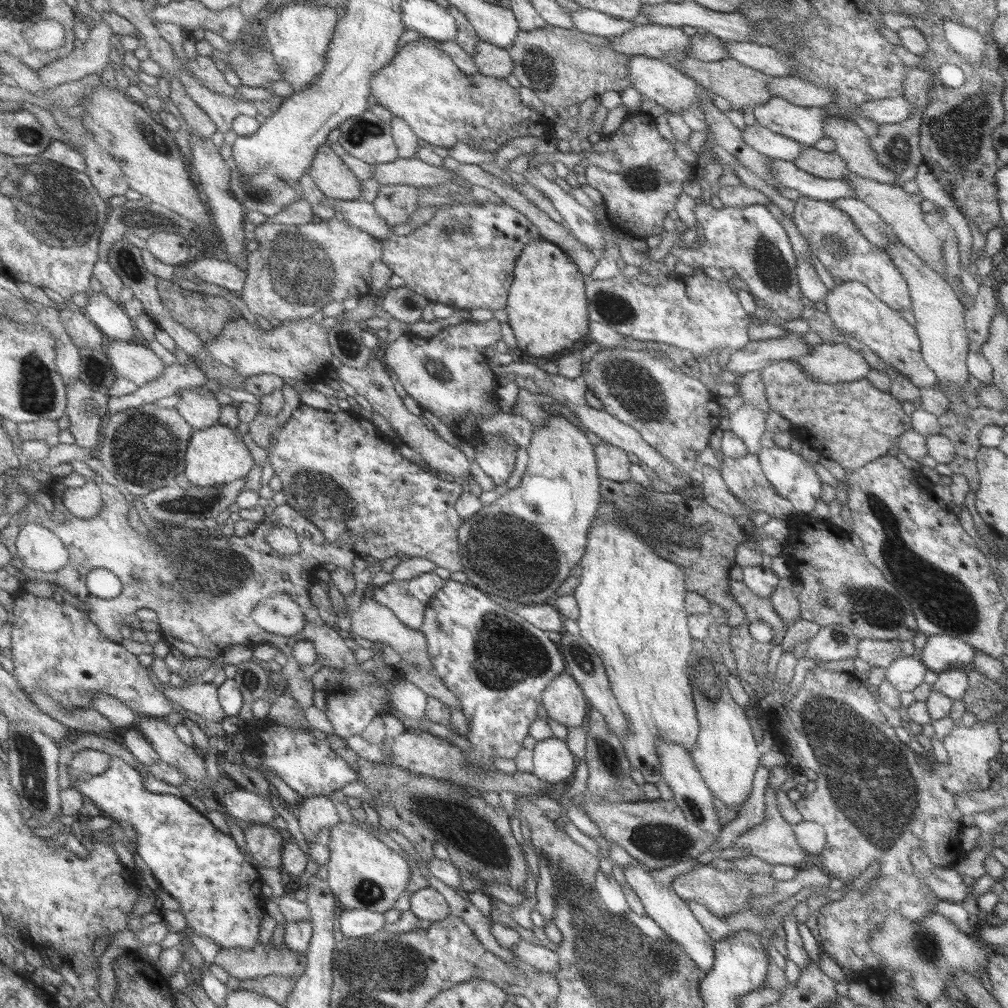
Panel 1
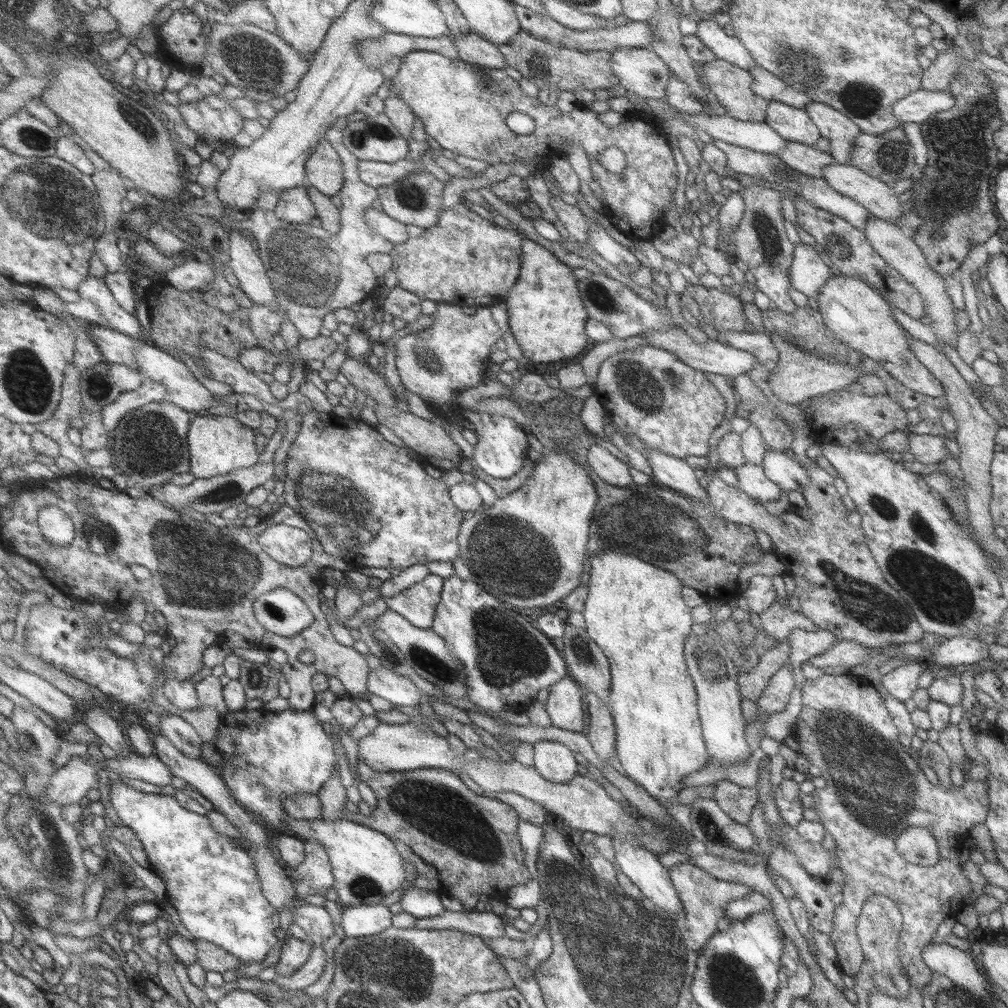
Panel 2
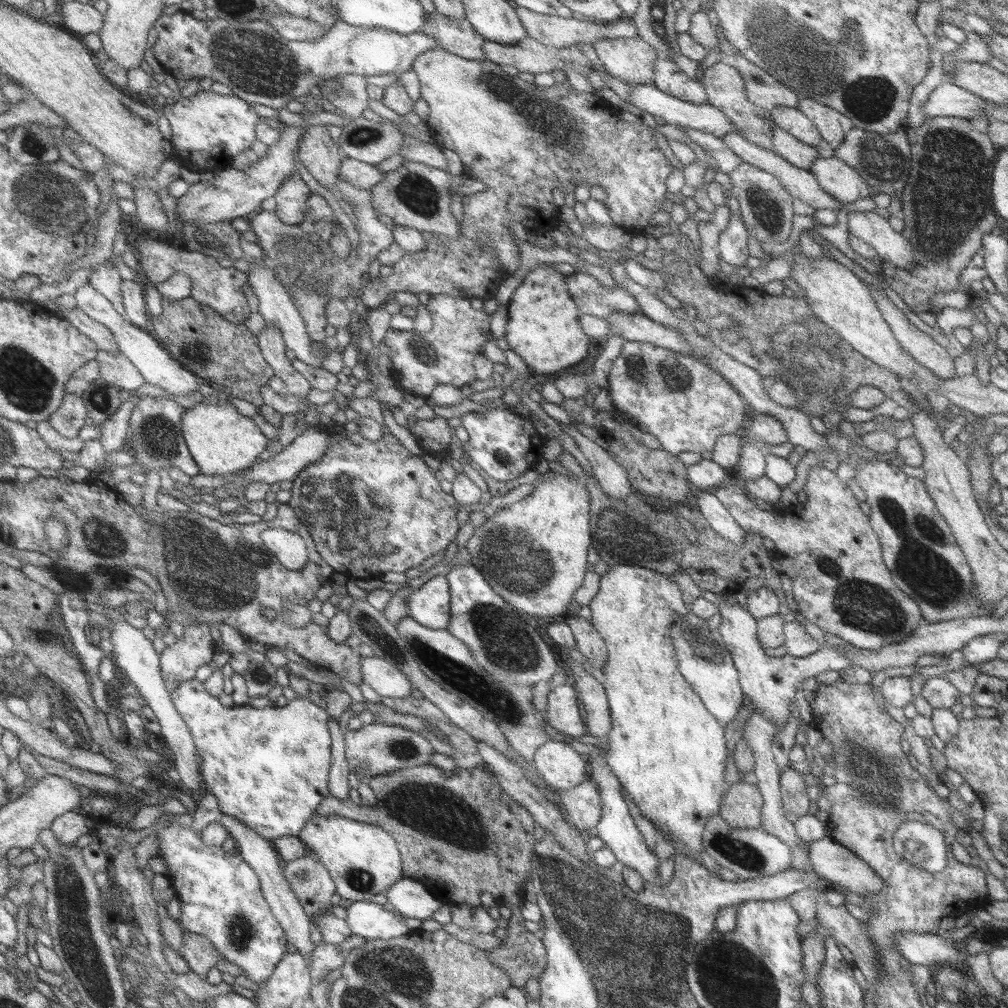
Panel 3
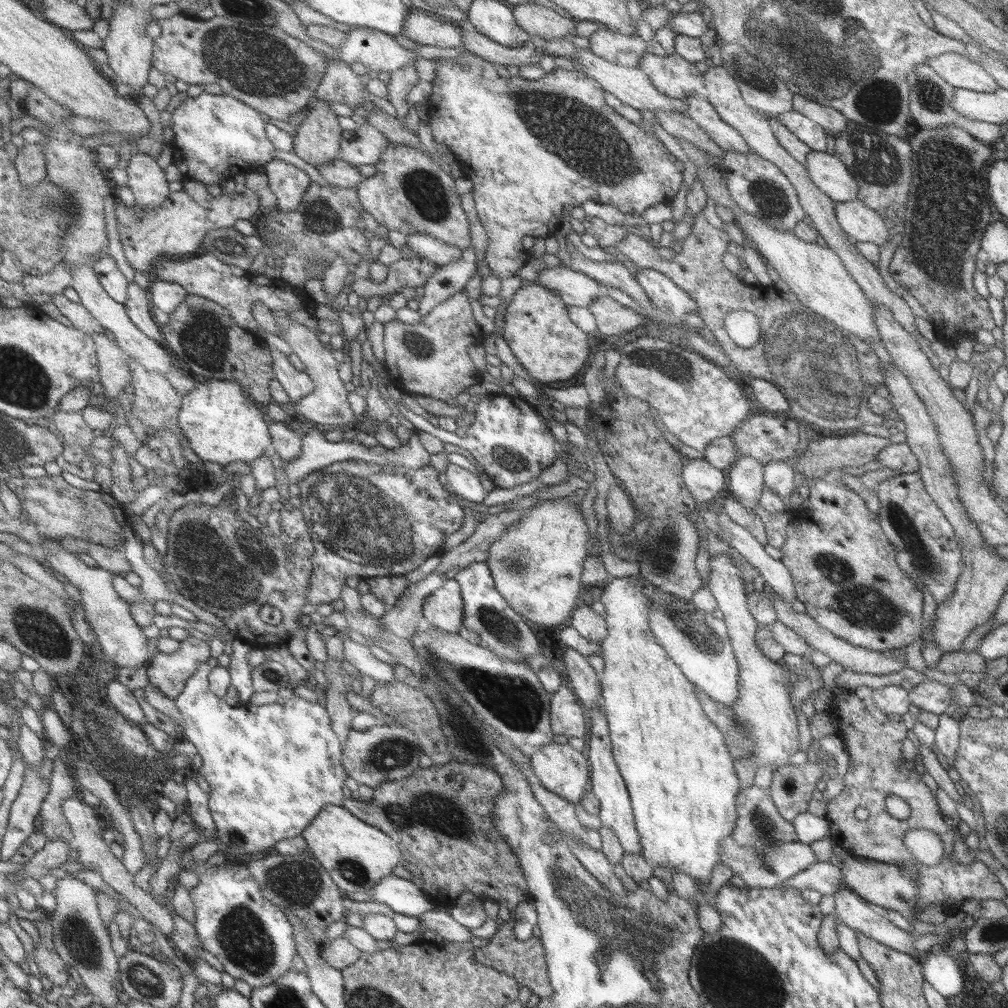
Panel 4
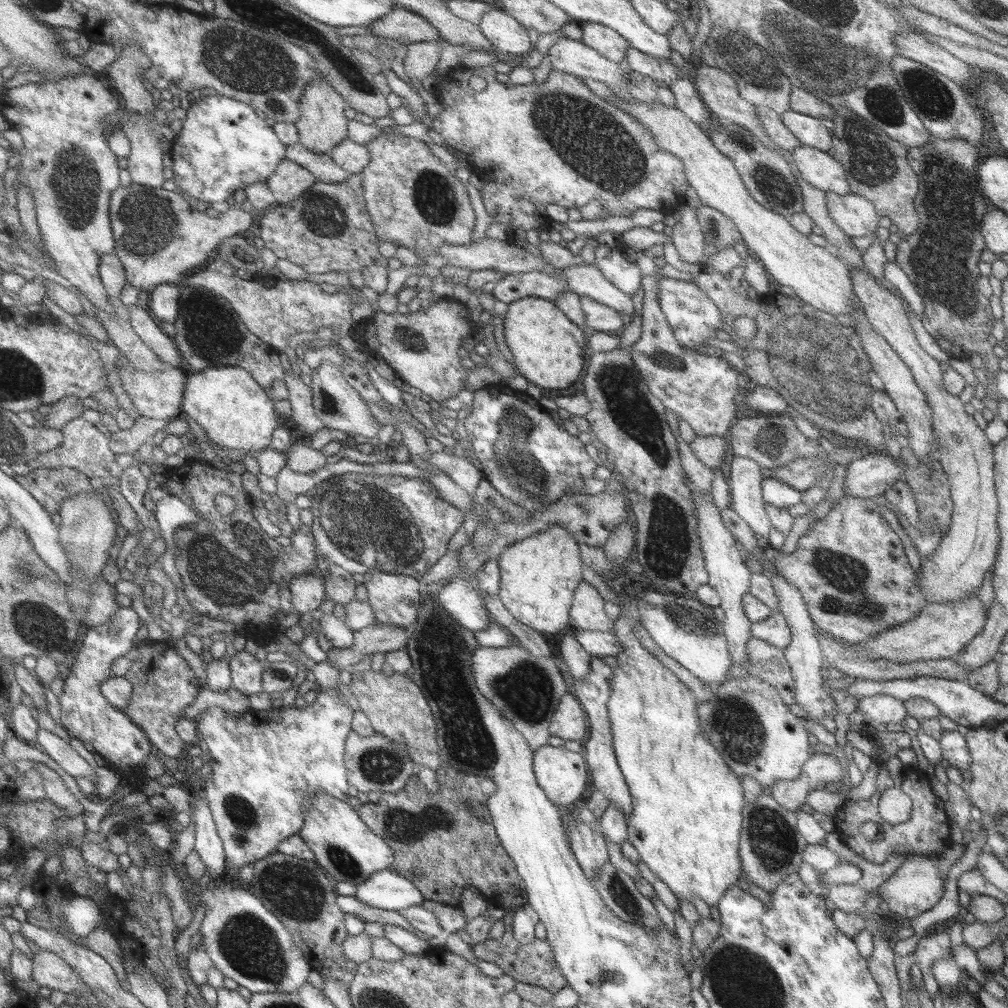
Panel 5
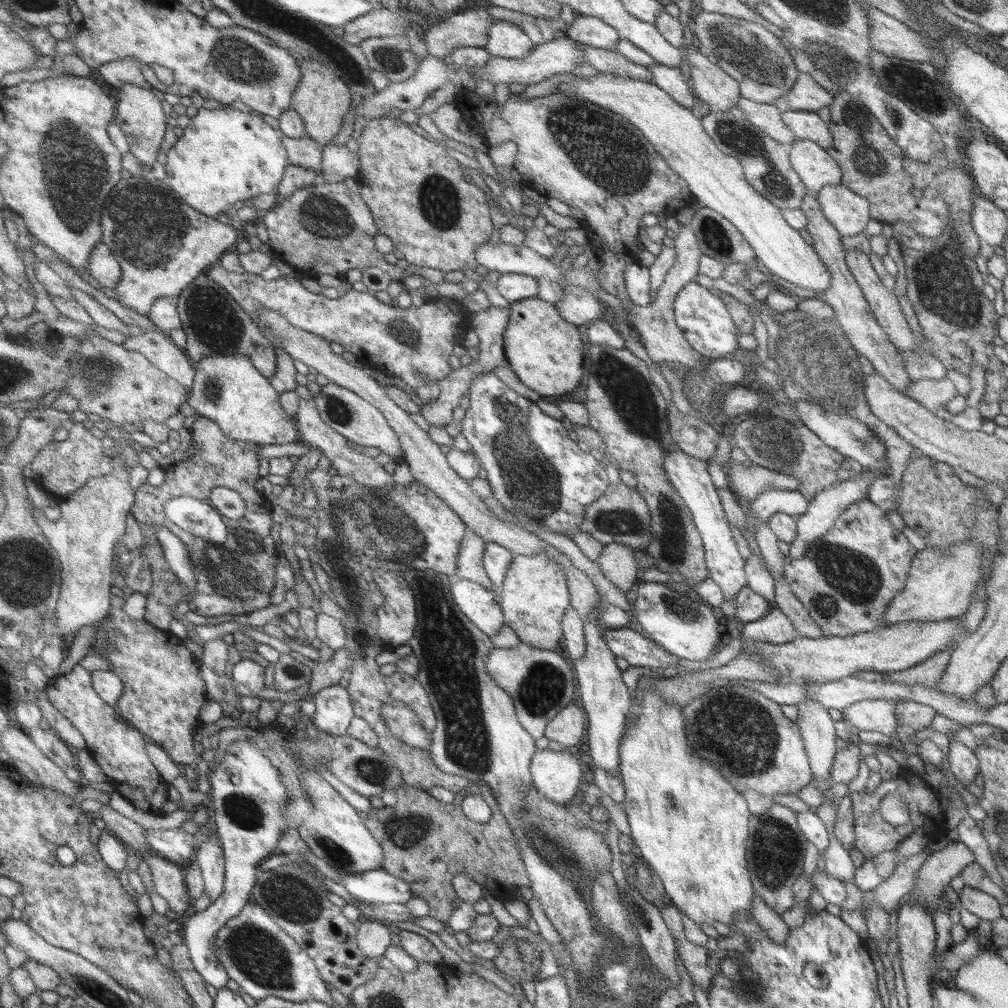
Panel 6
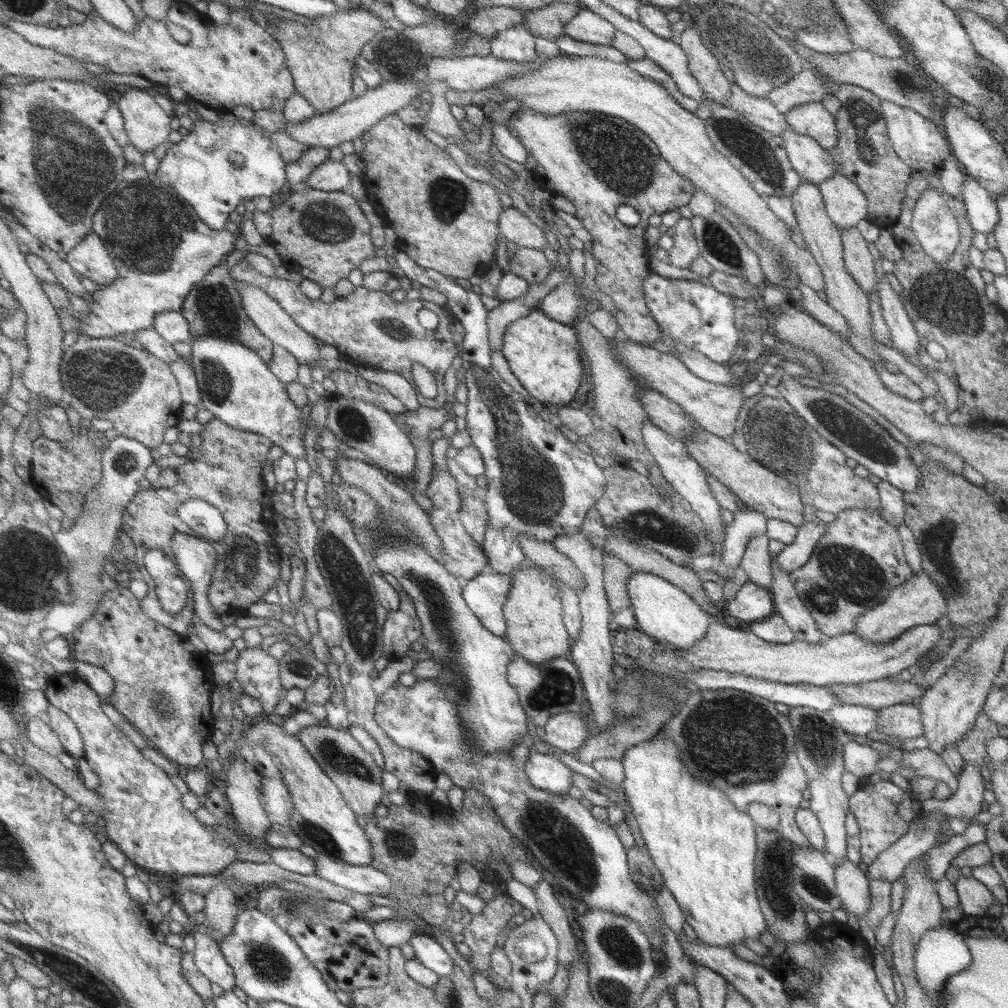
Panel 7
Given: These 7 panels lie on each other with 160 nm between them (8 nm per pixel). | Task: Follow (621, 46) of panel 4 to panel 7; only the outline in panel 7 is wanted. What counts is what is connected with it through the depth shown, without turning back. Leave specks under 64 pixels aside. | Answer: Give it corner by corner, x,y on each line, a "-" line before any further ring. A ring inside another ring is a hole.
583,8
563,26
563,35
579,42
610,46
616,31
594,12

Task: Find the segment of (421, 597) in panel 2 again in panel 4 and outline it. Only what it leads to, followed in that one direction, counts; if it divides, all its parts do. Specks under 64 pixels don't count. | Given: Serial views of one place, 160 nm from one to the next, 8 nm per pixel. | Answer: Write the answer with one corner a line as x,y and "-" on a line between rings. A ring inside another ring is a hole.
457,579
448,580
424,606
424,618
438,630
458,633
464,621
464,600

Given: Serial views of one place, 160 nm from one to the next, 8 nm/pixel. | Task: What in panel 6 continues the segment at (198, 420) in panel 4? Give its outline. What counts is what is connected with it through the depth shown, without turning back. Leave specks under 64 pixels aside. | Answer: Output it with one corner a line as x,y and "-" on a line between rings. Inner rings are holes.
211,355
198,360
194,364
196,370
195,381
186,401
197,415
213,420
219,428
235,442
253,442
263,445
285,445
295,443
299,439
298,424
295,416
290,415
279,404
279,392
273,388
273,384
267,376
263,376
259,369
253,365
250,356
247,355

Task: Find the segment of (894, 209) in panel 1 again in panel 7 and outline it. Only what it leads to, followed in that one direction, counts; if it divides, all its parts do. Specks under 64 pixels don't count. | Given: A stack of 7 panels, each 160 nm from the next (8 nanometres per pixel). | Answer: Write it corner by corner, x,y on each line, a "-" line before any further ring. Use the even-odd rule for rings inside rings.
789,128
781,131
780,137
789,164
801,181
817,185
835,174
827,150
815,140

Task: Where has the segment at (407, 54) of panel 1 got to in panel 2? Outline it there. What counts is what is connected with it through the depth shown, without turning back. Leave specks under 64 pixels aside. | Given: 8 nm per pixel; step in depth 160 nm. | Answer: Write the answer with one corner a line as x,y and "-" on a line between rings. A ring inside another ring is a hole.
411,52
403,59
398,72
389,80
389,84
395,87
395,94
405,100
417,117
425,123
427,134
455,156
476,158
489,165
509,165
518,160
540,158
543,164
538,166
538,172
541,172
553,157
564,157
566,148
569,149
576,144
586,154
592,180
599,184
603,191
604,214
607,215
611,224
619,223
628,232
636,230
644,232
657,228
661,224
663,211
668,209
669,202
673,200
677,172
670,151
671,139
665,134
661,136
655,130
655,126
650,126
643,120
629,118
615,126
609,126
601,123
594,112
582,106
576,105
569,112
562,112
555,104
551,106
541,104
537,98
523,93
517,81
508,77
503,69
483,70
464,60
451,60
451,57
436,52
-
509,112
520,112
529,116
534,122
533,132
521,136
511,132
505,124
505,117
-
608,146
615,146
624,154
625,168
619,174
607,172
596,161
596,156

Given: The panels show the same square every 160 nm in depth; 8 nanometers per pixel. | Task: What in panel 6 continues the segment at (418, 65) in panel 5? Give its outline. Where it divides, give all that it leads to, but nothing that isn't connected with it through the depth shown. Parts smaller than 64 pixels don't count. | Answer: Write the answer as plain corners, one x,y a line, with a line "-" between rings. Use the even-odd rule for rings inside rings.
469,6
460,13
448,15
445,20
421,33
427,56
443,59
459,47
485,47
493,20
491,13
483,7

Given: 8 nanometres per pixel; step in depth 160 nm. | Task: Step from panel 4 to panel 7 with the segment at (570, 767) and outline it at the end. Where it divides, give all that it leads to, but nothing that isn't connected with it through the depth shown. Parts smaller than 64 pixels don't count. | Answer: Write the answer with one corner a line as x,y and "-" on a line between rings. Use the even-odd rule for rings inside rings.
534,751
525,762
526,778
536,789
565,795
571,785
571,771
559,759
541,756

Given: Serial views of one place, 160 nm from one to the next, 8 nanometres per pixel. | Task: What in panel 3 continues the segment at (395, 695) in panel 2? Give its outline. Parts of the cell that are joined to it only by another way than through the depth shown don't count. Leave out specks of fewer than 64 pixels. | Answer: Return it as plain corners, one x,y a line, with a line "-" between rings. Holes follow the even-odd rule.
372,655
362,658
361,667
362,680
381,697
405,698
411,695
412,682
395,664

